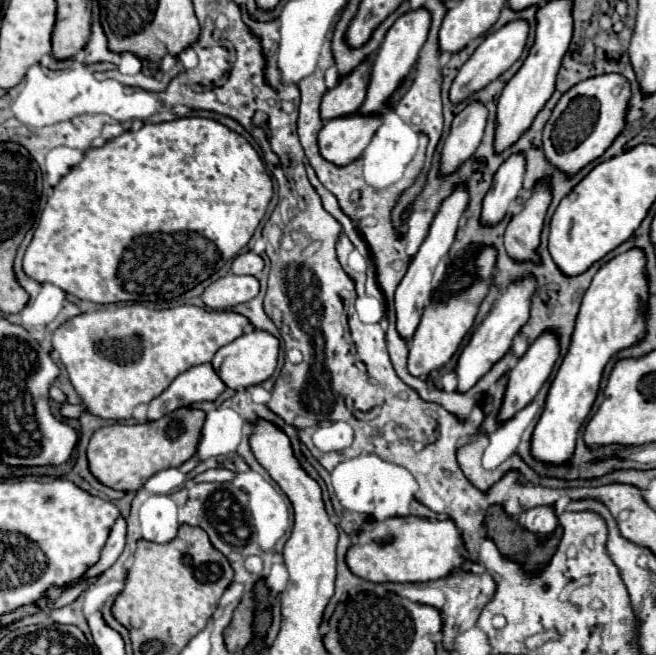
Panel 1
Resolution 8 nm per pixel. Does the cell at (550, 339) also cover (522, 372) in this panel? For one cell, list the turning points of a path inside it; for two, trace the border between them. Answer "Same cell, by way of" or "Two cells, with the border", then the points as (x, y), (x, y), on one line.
Same cell, by way of (534, 355)

